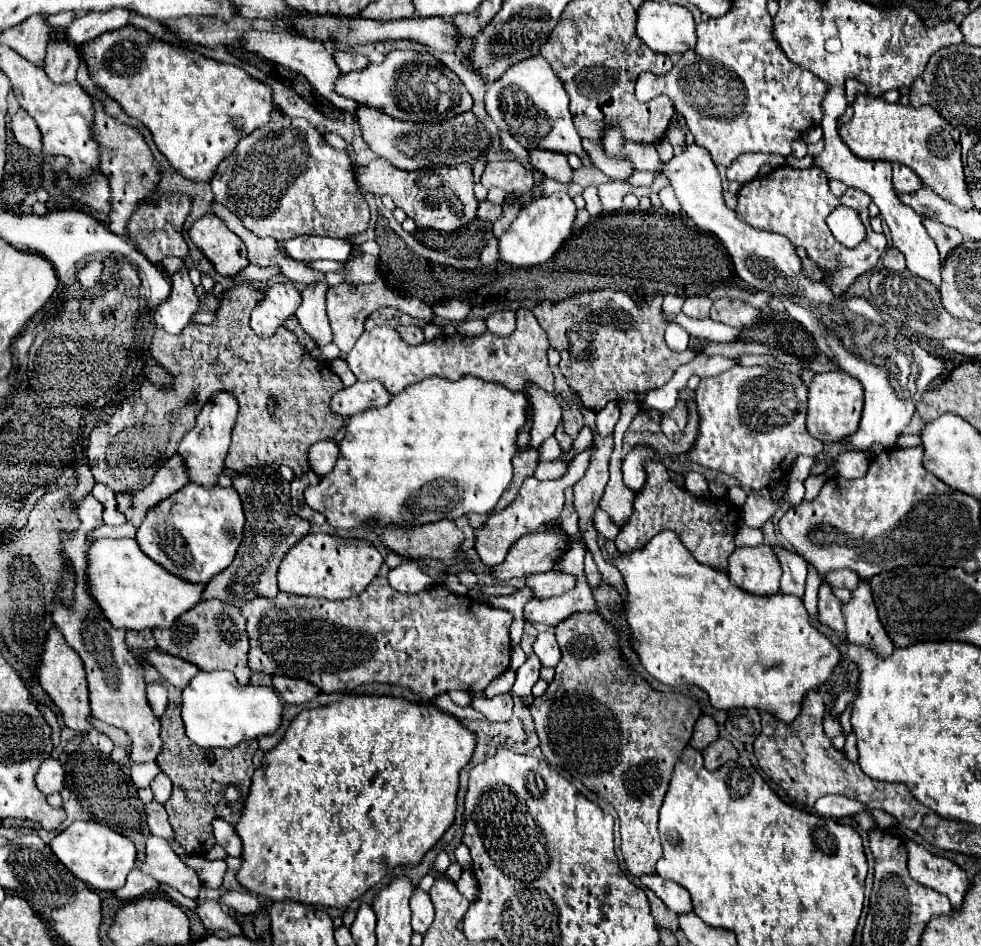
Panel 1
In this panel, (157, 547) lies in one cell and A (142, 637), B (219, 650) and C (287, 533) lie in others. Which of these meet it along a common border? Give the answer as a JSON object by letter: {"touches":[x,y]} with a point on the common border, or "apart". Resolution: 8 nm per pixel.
{"A":"apart","B":"apart","C":{"touches":[242,536]}}

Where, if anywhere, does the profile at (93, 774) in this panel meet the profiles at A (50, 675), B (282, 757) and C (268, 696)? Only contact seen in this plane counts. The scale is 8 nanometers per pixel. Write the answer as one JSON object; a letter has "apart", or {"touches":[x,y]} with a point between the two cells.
{"A":{"touches":[96,747]},"B":"apart","C":"apart"}

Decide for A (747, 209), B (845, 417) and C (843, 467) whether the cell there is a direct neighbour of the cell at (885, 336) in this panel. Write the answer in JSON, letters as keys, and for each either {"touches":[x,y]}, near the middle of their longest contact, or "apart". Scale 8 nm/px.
{"A":{"touches":[764,229]},"B":{"touches":[863,399]},"C":{"touches":[859,449]}}

